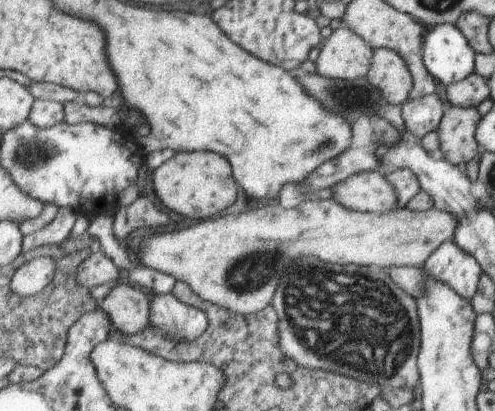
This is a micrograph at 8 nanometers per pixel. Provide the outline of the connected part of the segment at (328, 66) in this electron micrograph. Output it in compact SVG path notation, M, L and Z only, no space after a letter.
M349 27L335 30L316 59L316 73L341 82L365 78L369 71L371 48Z

